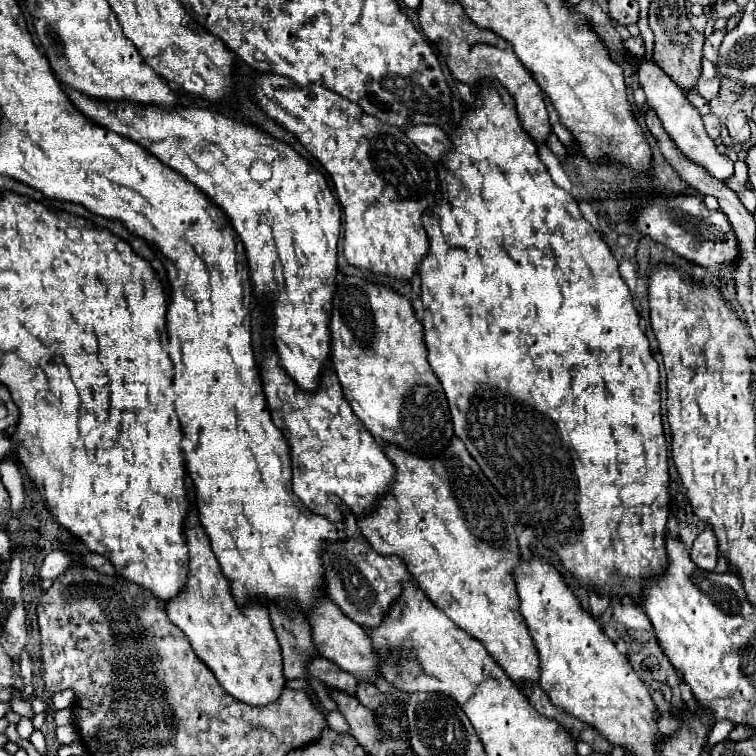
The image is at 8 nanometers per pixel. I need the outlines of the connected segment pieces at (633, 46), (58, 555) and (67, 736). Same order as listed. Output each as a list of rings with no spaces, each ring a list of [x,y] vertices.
[[[630,36],[626,42],[624,42],[626,50],[634,56],[644,56],[646,50],[644,50],[644,42],[642,42],[642,36]]]
[[[58,550],[58,552],[50,552],[46,558],[44,558],[44,562],[42,562],[42,566],[40,566],[40,570],[38,570],[38,578],[40,580],[54,580],[56,576],[60,576],[66,568],[70,568],[70,556],[66,556],[66,552],[62,552],[62,550]]]
[[[60,726],[56,728],[56,738],[60,744],[72,744],[80,740],[80,734],[76,730],[76,726]]]

